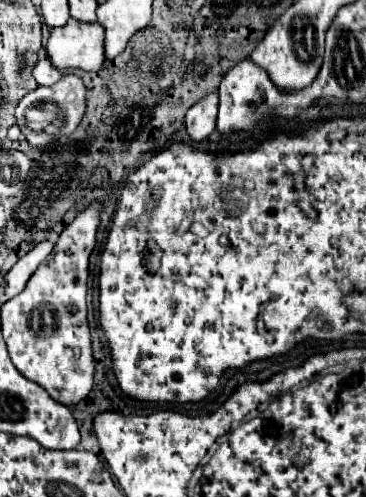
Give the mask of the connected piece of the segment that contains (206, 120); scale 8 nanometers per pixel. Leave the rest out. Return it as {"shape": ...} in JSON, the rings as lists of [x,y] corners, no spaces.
{"shape":[[[212,93],[194,103],[186,113],[186,131],[194,143],[202,143],[216,129],[218,95]]]}

